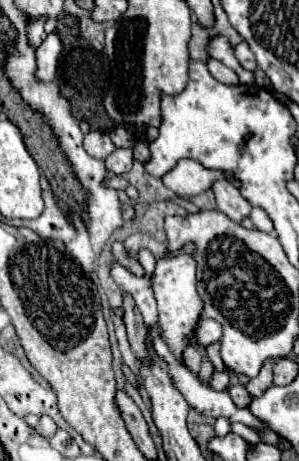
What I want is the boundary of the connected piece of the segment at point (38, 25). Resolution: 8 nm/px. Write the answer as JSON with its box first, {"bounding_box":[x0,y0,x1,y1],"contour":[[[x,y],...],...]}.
{"bounding_box":[27,16,47,48],"contour":[[[39,16],[39,18],[35,18],[29,26],[27,26],[27,36],[29,36],[29,40],[31,40],[31,44],[37,48],[43,40],[45,40],[45,36],[47,36],[47,32],[45,32],[45,16]]]}

